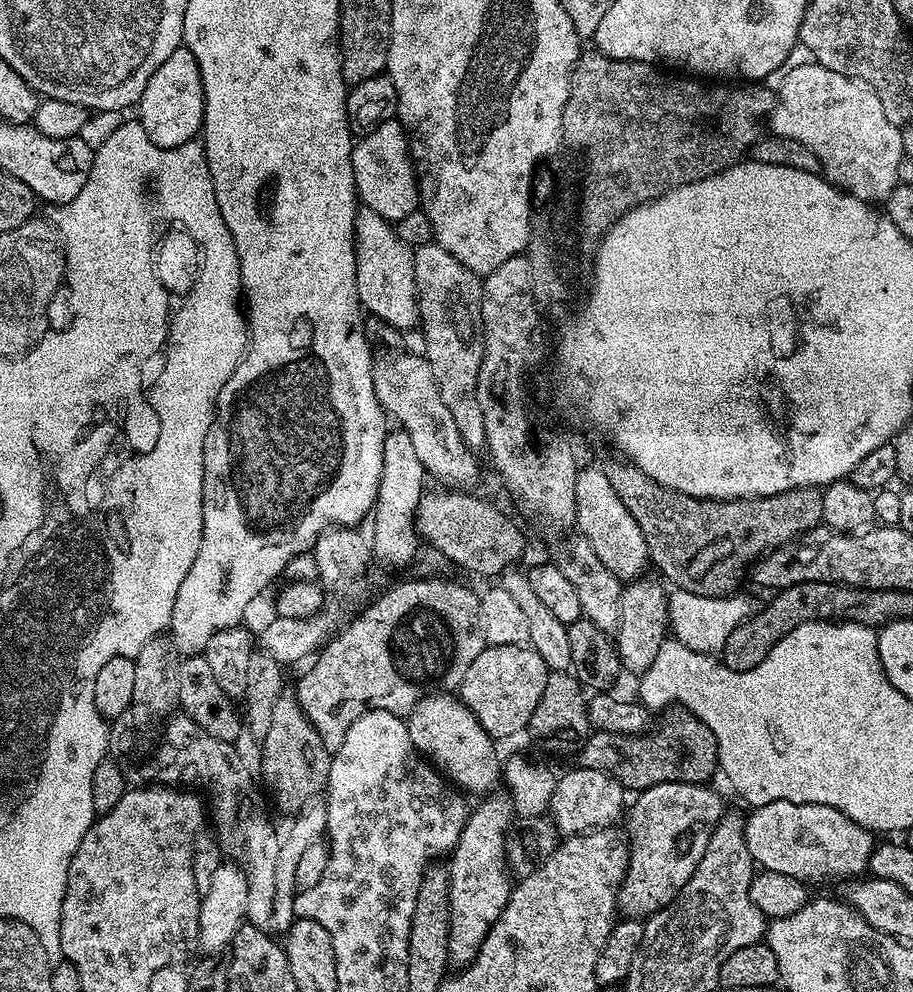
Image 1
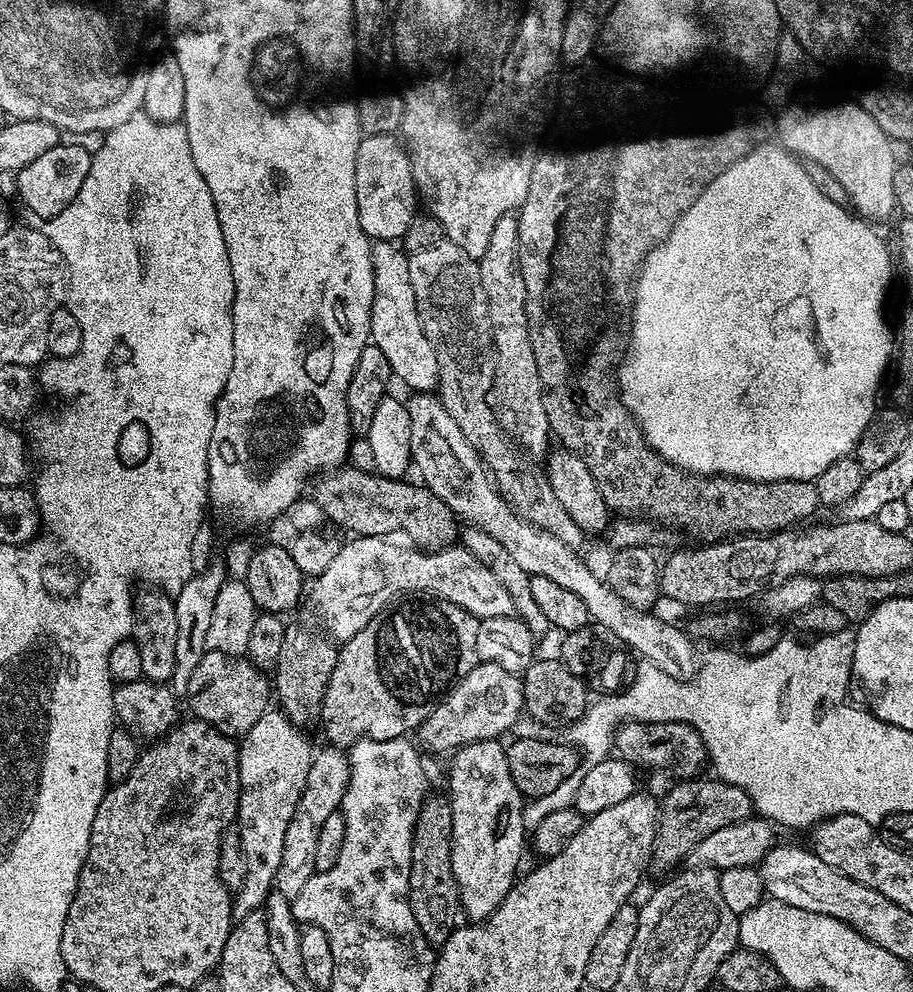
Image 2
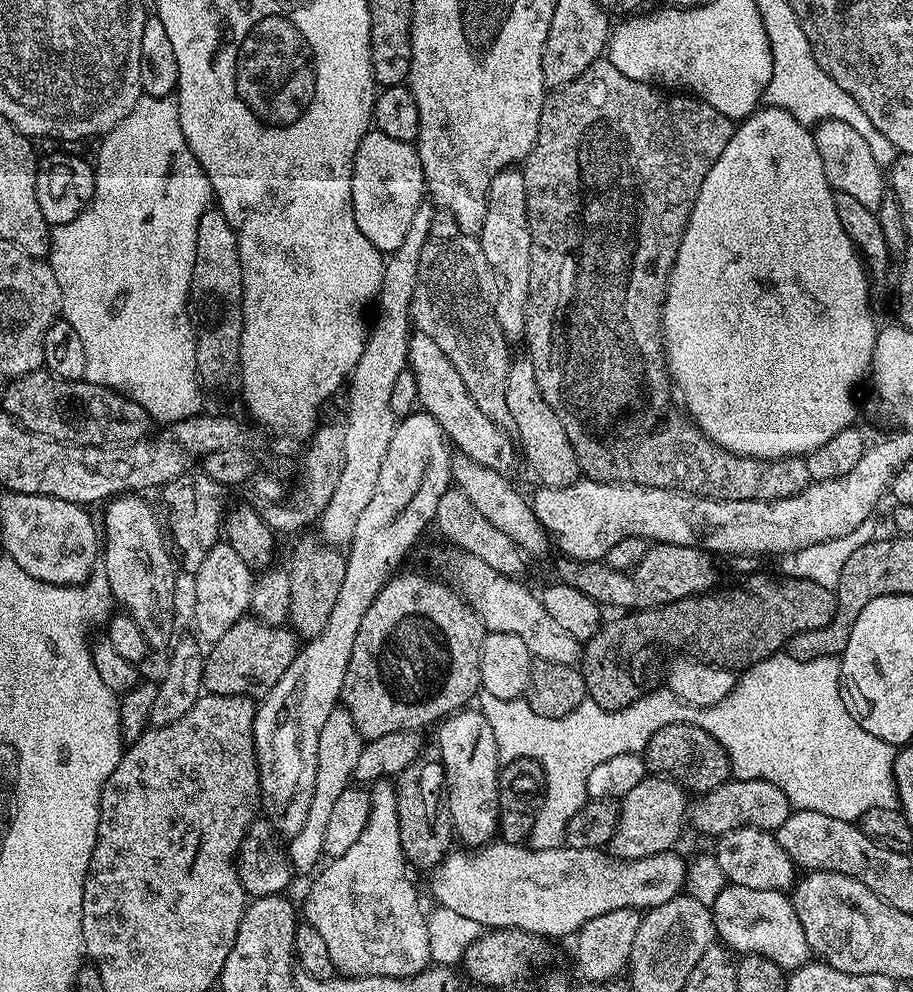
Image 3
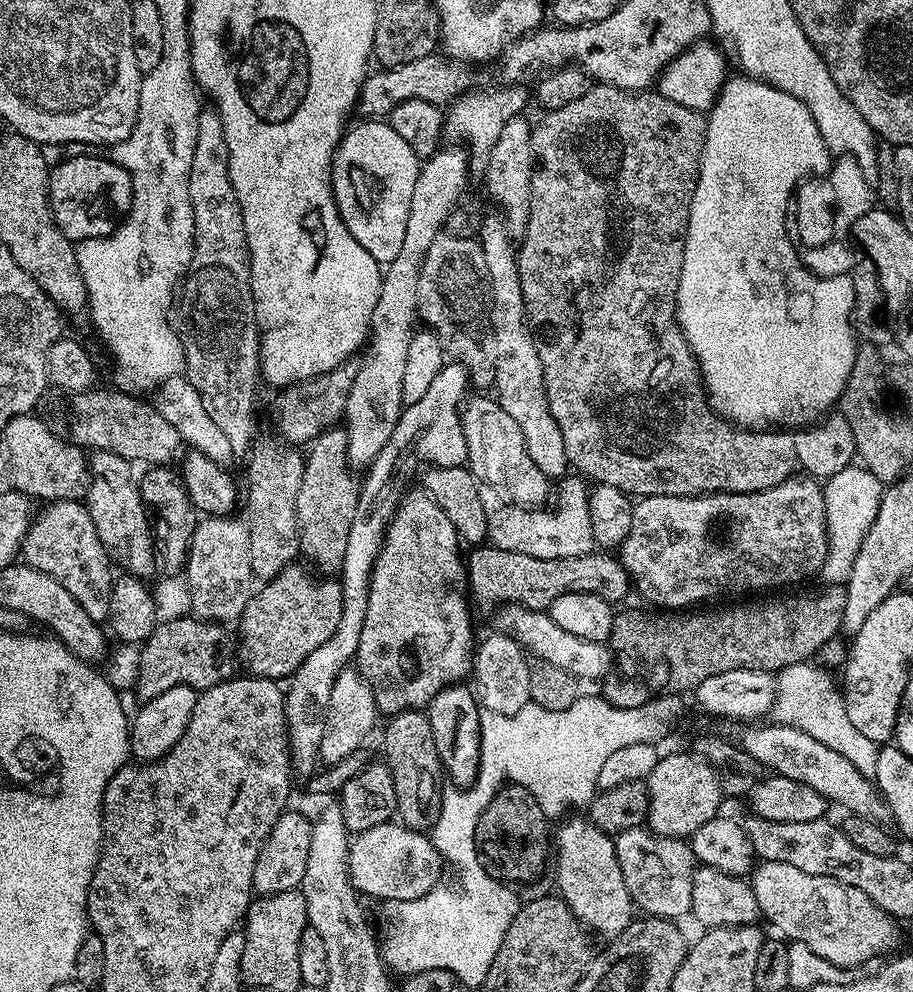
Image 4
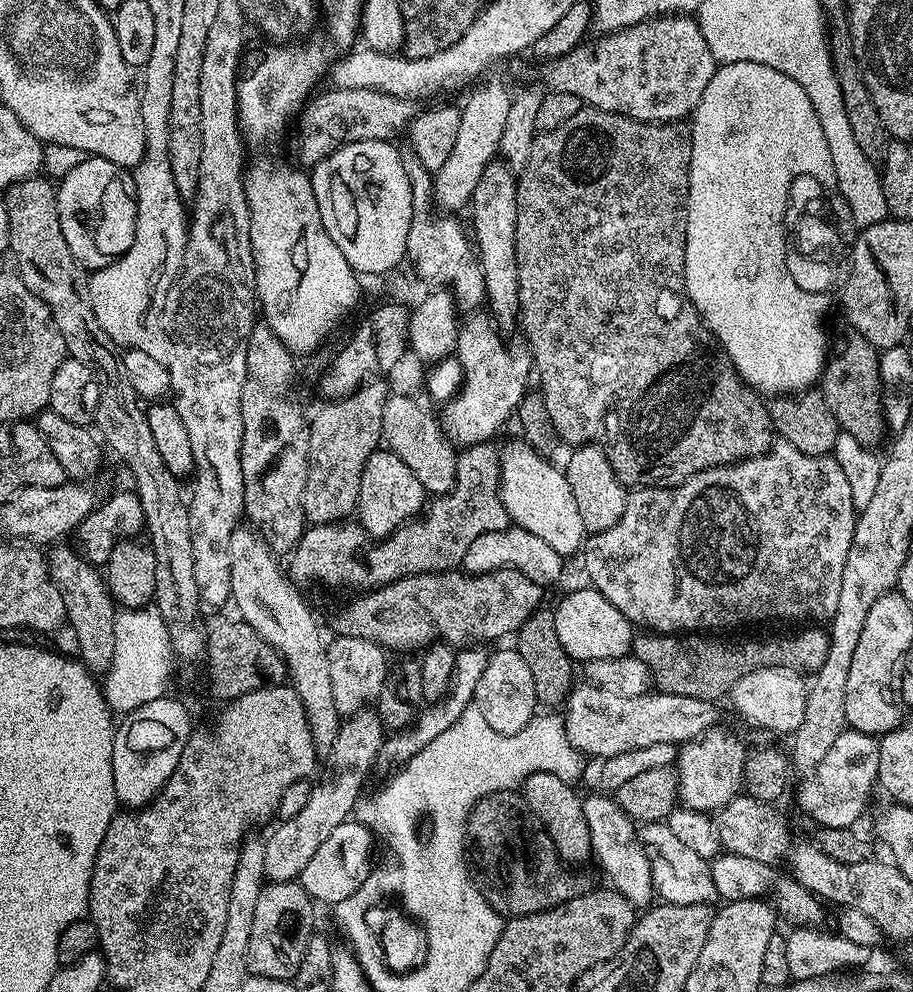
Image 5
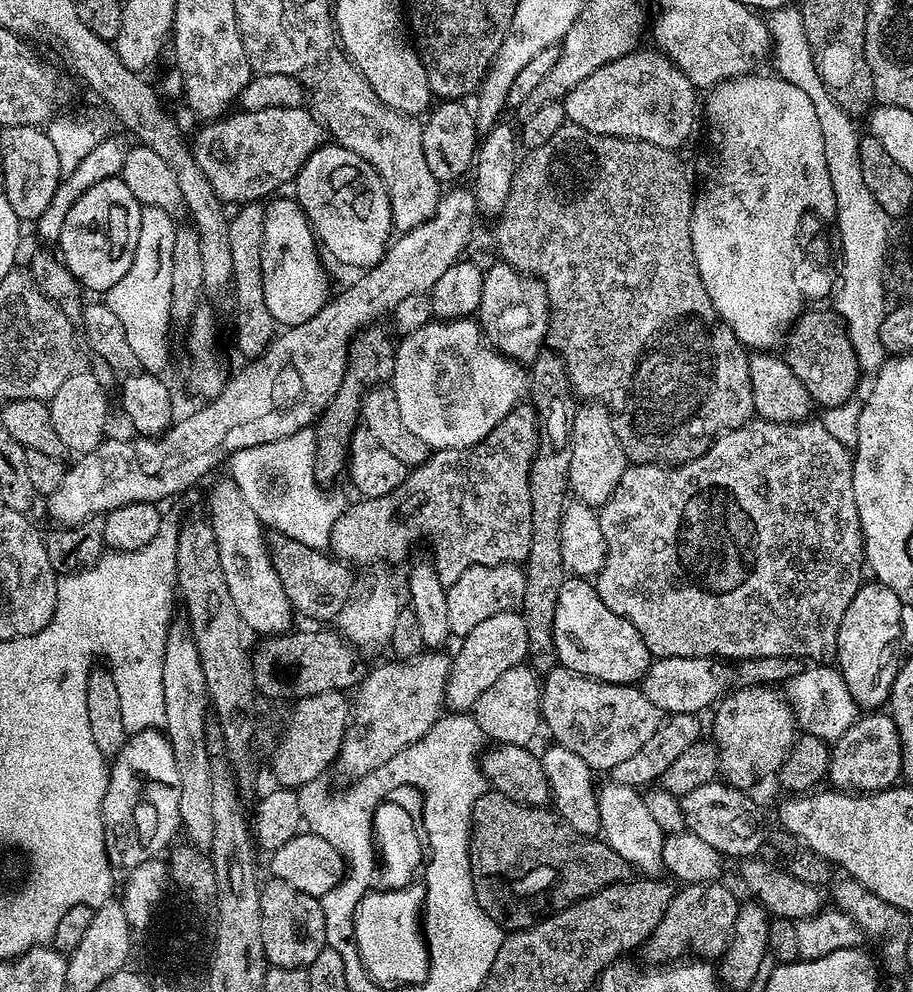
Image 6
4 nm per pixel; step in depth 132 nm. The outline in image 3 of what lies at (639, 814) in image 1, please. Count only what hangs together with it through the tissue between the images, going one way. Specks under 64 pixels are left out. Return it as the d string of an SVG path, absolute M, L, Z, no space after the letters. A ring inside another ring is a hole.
M730 778L722 786L697 795L690 804L690 824L711 838L719 838L728 831L742 827L760 828L762 831L775 833L782 822L793 811L791 802L774 786L774 782L765 780L738 780Z

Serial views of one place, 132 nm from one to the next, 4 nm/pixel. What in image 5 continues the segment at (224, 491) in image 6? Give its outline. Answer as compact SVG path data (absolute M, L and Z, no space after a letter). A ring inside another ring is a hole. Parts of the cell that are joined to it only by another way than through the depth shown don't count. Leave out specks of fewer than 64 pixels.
M239 525L230 538L231 603L236 604L239 617L253 626L285 660L291 687L298 694L310 722L316 755L326 760L342 723L334 703L327 643L301 594L303 591L285 574L281 565L279 568L275 559L275 553L255 528Z

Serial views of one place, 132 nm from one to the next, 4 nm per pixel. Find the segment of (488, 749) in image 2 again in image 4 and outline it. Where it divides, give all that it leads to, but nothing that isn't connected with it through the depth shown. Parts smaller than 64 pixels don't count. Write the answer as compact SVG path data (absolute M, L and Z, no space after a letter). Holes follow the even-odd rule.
M453 682L434 698L426 709L440 763L456 786L466 786L476 780L480 769L480 710L473 689L464 682Z

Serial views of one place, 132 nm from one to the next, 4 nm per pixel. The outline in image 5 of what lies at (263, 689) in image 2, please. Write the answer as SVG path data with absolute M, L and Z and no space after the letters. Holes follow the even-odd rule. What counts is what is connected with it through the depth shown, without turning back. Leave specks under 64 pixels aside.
M492 442L467 445L456 457L456 481L451 490L429 499L424 511L416 519L395 528L389 536L373 539L359 522L313 524L305 527L300 541L287 557L287 575L300 586L329 584L332 588L371 590L414 574L446 572L463 565L466 550L470 550L470 542L474 542L474 538L497 532L510 524L508 511L506 506L502 506L500 497L500 448L494 445Z

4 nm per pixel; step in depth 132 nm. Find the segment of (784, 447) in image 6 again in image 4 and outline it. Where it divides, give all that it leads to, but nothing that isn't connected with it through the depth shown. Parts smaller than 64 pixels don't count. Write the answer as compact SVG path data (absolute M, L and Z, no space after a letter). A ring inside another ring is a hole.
M793 474L786 482L778 482L778 486L770 486L770 490L758 490L757 492L710 492L706 496L645 496L637 499L632 506L632 521L630 522L630 534L621 542L618 549L618 559L627 571L631 583L649 600L649 605L660 610L688 610L693 606L712 602L715 596L732 596L735 592L767 593L767 588L772 590L784 590L787 584L796 584L807 576L812 576L821 571L827 560L829 548L827 532L826 502L824 490L819 479L807 474Z

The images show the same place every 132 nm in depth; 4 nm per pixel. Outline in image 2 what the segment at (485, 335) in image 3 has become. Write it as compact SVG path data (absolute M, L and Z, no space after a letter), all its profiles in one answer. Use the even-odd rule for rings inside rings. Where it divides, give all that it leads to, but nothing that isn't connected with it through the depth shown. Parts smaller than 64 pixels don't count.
M446 238L438 246L430 246L430 250L411 253L408 265L418 314L438 358L438 395L442 406L446 406L446 414L458 422L458 430L466 434L466 442L480 453L497 492L522 519L554 534L562 542L580 546L586 540L585 533L581 532L574 518L566 514L562 502L558 502L547 471L521 451L516 441L496 421L496 415L488 404L488 389L496 373L496 347L479 260L470 258L466 250L454 246Z

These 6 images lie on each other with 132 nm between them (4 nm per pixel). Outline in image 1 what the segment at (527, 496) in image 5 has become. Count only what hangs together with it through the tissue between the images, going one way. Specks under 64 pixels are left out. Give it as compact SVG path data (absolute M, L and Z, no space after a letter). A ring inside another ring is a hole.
M360 206L356 210L354 222L354 238L356 239L356 285L361 309L369 317L377 316L384 324L392 328L417 327L420 319L420 310L416 307L416 275L414 274L414 249L406 246L402 238L398 238L395 227L384 220L374 210Z

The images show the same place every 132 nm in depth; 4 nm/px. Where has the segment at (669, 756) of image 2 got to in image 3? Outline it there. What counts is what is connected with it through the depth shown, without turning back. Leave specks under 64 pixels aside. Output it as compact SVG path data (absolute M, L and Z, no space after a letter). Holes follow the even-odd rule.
M693 724L662 726L643 750L644 767L649 773L667 776L677 784L696 794L703 794L722 786L732 776L732 763L722 746Z

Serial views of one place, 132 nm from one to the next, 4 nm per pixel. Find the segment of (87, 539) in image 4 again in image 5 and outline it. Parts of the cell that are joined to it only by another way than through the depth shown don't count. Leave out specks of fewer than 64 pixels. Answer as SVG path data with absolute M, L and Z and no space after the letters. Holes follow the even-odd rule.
M64 542L57 543L46 556L48 572L62 594L66 624L76 635L79 659L89 670L107 670L114 656L114 618L118 605L112 599L101 569L86 560L75 547L72 548L67 548Z

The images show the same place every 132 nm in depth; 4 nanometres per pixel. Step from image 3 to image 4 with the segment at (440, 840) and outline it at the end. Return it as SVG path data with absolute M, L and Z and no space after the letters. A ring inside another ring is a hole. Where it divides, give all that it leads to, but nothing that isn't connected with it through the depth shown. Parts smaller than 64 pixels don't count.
M412 709L389 717L386 723L382 738L383 759L394 782L397 819L407 828L425 831L434 825L438 817L440 789L438 790L437 778L442 772L428 715L425 711Z

